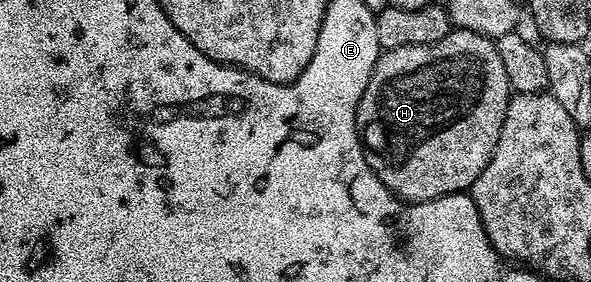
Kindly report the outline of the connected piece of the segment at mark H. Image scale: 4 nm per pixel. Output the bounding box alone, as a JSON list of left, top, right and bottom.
[357,28,510,203]

